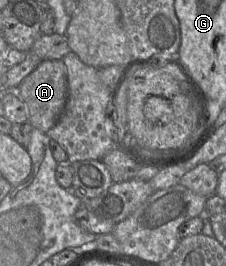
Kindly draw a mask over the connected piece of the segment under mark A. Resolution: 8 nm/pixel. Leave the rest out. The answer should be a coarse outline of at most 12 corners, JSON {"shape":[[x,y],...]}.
{"shape":[[42,60],[16,88],[46,133],[67,100],[67,71]]}

